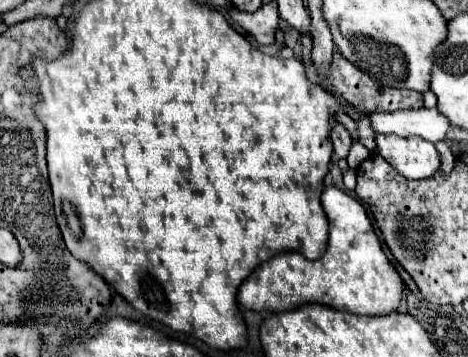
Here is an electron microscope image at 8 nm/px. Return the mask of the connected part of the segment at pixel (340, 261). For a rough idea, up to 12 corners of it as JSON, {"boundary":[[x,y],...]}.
{"boundary":[[326,187],[322,259],[280,253],[240,285],[252,311],[398,309],[404,283],[362,203]]}

